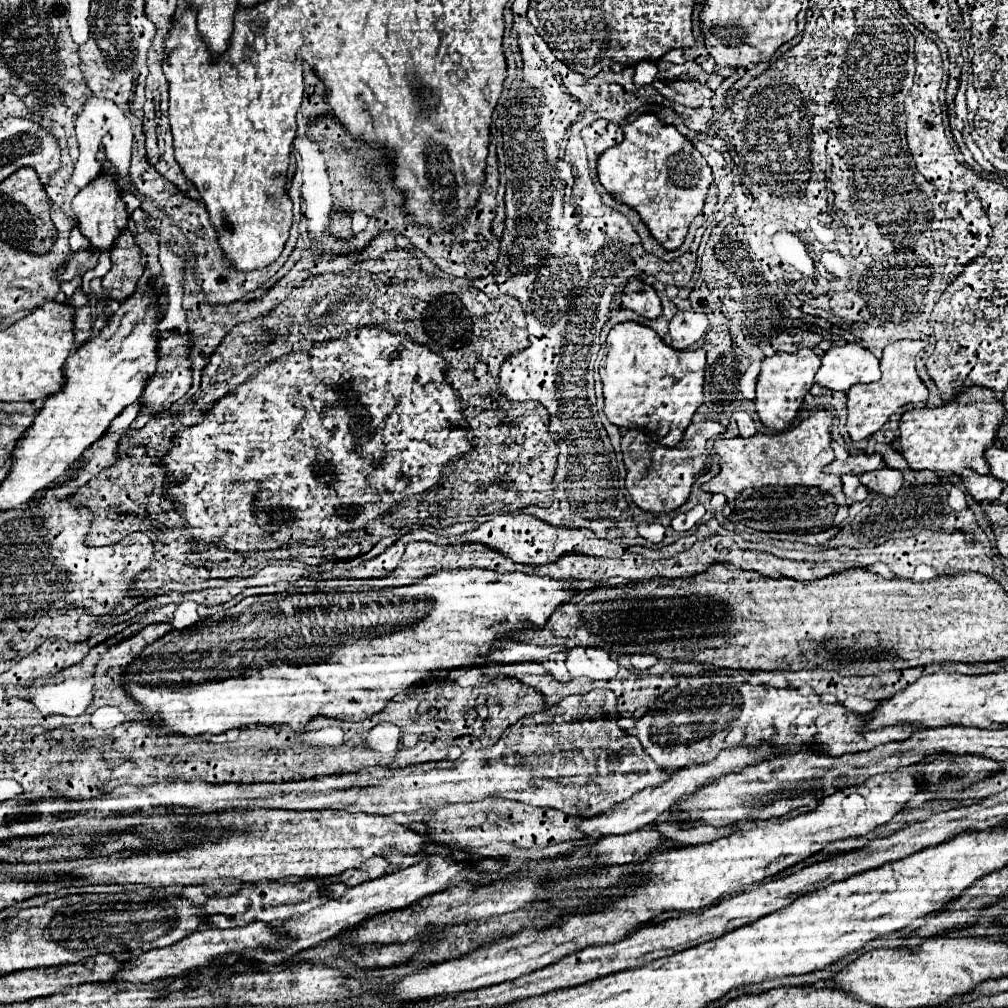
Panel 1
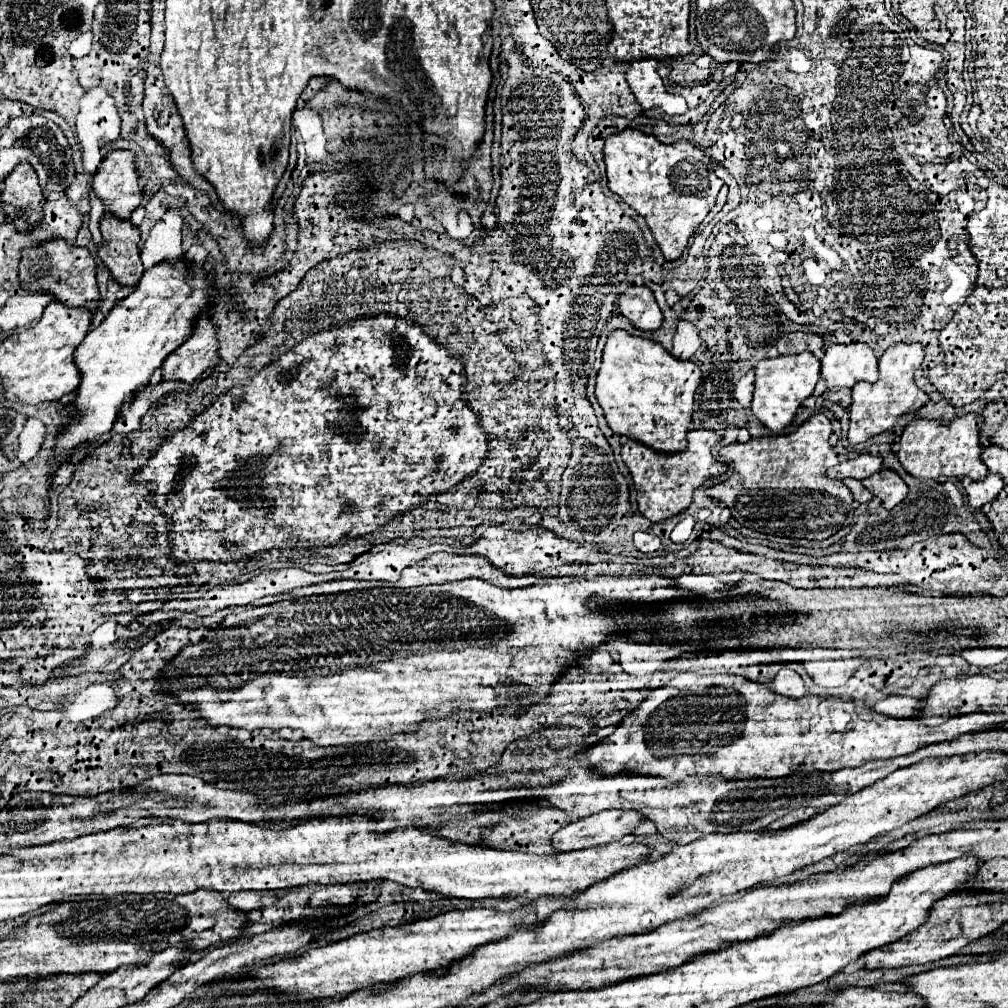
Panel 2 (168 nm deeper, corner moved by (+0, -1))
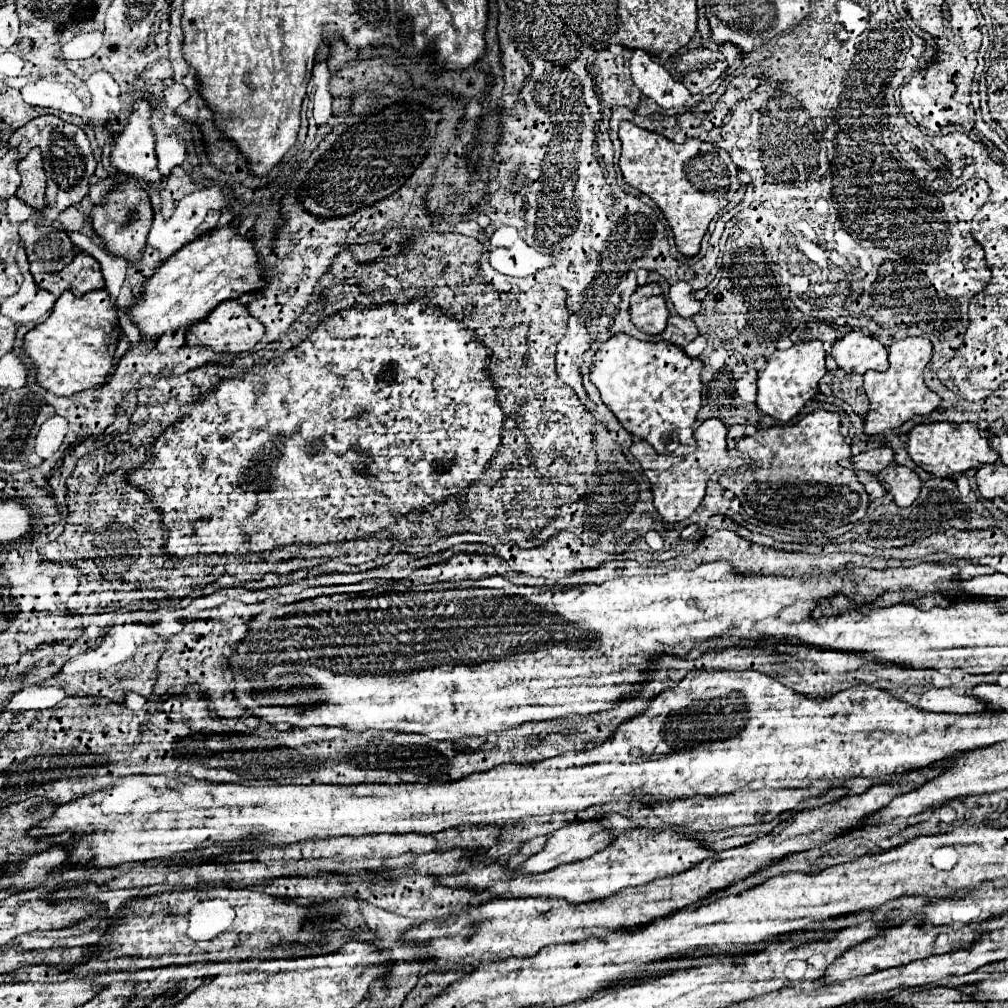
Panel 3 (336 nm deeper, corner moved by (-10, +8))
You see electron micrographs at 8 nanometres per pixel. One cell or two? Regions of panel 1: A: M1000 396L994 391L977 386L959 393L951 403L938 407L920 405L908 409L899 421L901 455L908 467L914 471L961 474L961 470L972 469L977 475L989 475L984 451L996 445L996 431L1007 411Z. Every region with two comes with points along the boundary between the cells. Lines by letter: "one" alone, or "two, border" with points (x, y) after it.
A: one

